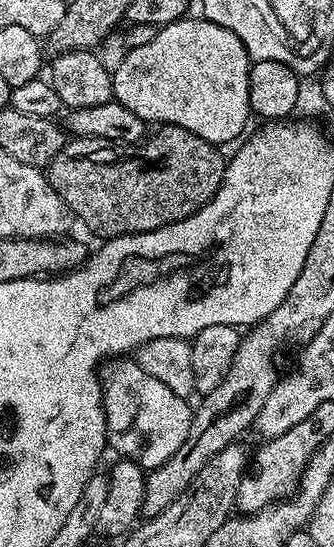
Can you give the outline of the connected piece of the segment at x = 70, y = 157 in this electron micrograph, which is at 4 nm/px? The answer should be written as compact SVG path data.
M164 125L156 130L152 137L150 134L138 145L120 145L105 139L75 137L68 140L65 148L46 165L47 182L53 187L53 191L61 195L72 214L78 220L80 217L99 239L157 231L193 215L201 207L205 207L205 203L209 203L213 195L217 195L227 170L228 158L223 157L224 150L201 139L201 135L193 135L193 131L185 131L185 127Z

